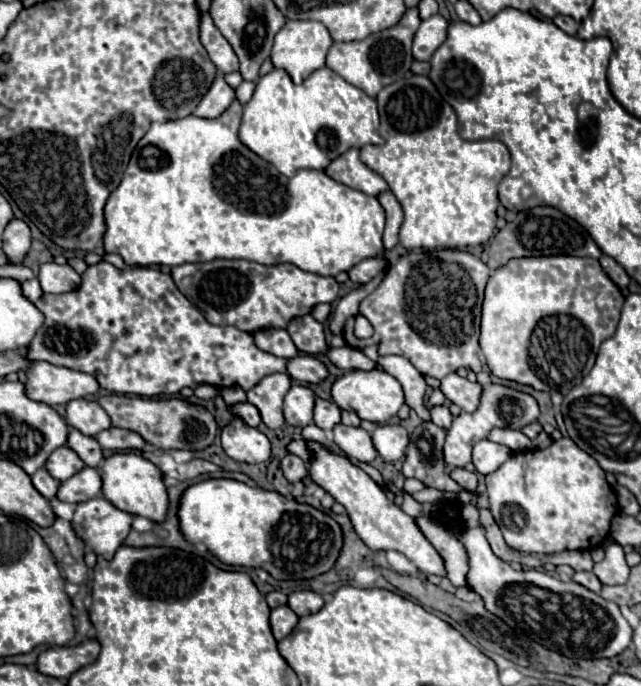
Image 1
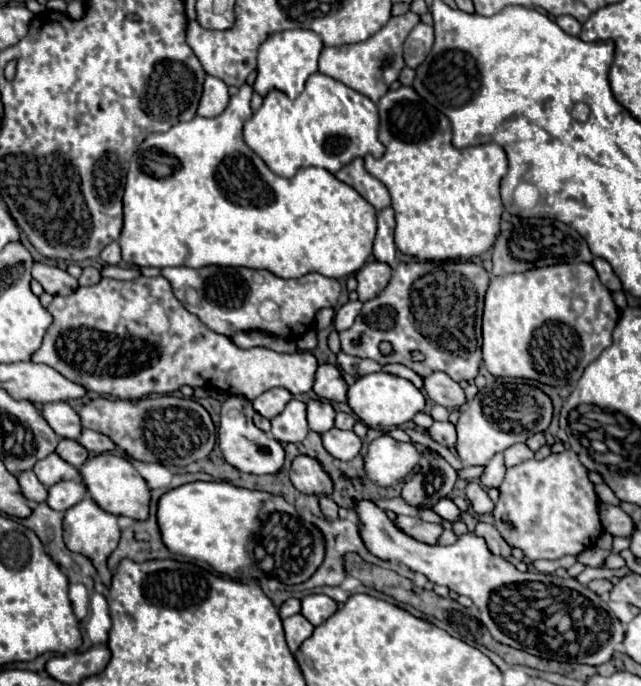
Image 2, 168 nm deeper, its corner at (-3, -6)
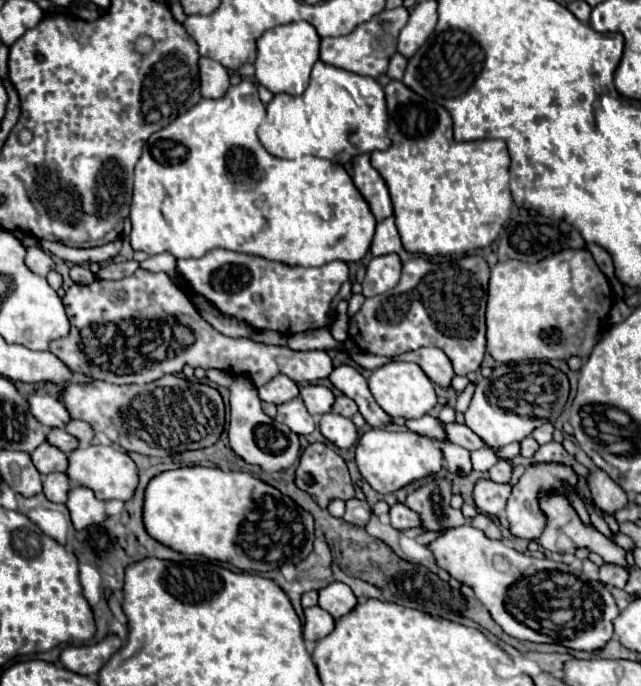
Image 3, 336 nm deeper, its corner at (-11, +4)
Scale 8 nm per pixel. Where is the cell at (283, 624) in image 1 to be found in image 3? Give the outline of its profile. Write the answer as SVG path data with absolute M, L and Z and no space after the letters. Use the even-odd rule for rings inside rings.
M319 606L305 608L305 624L303 624L303 640L317 642L325 638L335 628L335 620L329 612Z

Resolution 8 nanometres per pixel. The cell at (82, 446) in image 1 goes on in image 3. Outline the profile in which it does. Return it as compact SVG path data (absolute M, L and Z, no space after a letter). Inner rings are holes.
M51 428L47 432L47 442L57 446L59 450L63 450L65 454L71 454L75 448L79 448L79 440L71 434L67 434L65 430L59 430L59 428Z

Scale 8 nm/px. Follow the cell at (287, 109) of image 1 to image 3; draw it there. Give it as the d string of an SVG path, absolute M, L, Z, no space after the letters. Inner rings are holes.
M315 62L311 72L311 82L301 96L291 94L275 94L273 100L267 104L267 116L257 128L257 136L265 150L281 160L295 160L305 154L313 154L319 158L335 160L339 164L349 162L349 158L373 152L373 150L387 150L391 140L387 138L387 106L383 88L377 80L369 76L359 76L325 62Z

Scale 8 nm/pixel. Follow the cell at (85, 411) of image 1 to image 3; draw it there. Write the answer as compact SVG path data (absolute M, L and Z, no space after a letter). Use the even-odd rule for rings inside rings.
M33 394L27 398L31 406L31 414L43 422L47 428L65 428L71 422L69 410L65 408L61 398L49 396L49 394Z

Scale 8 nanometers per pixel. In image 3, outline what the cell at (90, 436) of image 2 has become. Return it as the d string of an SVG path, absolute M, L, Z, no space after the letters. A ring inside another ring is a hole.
M71 420L65 430L79 440L79 446L81 446L81 448L83 448L83 446L87 448L87 446L91 444L91 440L95 438L95 430L93 430L87 422L83 422L83 420Z

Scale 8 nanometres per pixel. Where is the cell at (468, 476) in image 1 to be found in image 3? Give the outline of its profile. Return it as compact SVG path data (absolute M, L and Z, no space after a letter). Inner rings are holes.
M477 480L473 490L475 506L489 516L497 516L501 510L505 510L505 502L511 494L509 484L497 484L493 480Z

